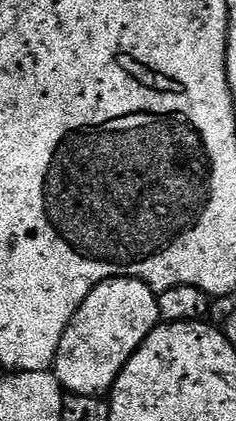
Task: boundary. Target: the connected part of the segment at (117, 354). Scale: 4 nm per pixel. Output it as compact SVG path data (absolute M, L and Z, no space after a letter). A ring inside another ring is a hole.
M108 278L105 282L100 282L77 306L68 327L62 332L54 359L56 379L70 394L100 396L111 391L112 385L116 383L116 377L120 375L120 369L127 364L128 357L142 345L144 337L155 330L159 322L156 294L151 286L139 282L137 278Z

